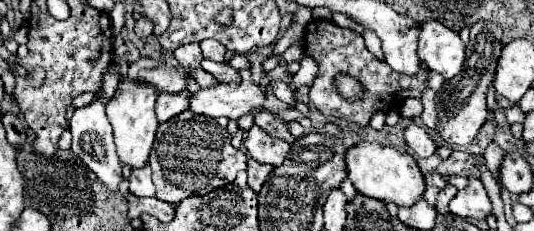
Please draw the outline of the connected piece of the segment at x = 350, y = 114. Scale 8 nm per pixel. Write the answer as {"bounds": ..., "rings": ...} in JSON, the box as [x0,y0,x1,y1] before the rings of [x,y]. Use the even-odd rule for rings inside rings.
{"bounds":[302,19,428,127],"rings":[[[312,19],[304,29],[304,43],[302,45],[304,45],[304,51],[308,51],[308,55],[318,63],[318,73],[316,73],[314,83],[310,87],[310,101],[326,117],[346,119],[346,121],[354,121],[358,127],[366,127],[372,113],[398,111],[406,97],[420,97],[422,89],[426,89],[428,69],[422,67],[422,71],[416,77],[406,77],[402,73],[396,73],[394,69],[390,69],[390,65],[386,65],[384,61],[378,61],[366,49],[364,39],[360,35],[356,35],[350,29],[338,27],[332,21]],[[340,73],[346,73],[346,75],[358,79],[358,83],[364,87],[364,95],[360,99],[348,101],[338,93],[334,79]]]}

